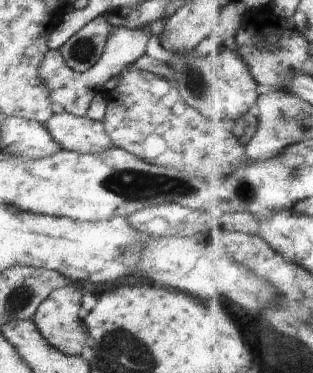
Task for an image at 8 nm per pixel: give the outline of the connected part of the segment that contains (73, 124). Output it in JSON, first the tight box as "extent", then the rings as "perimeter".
{"extent":[42,112,113,155],"perimeter":[[[64,112],[53,114],[42,124],[60,150],[98,155],[113,147],[103,124],[87,117]]]}

